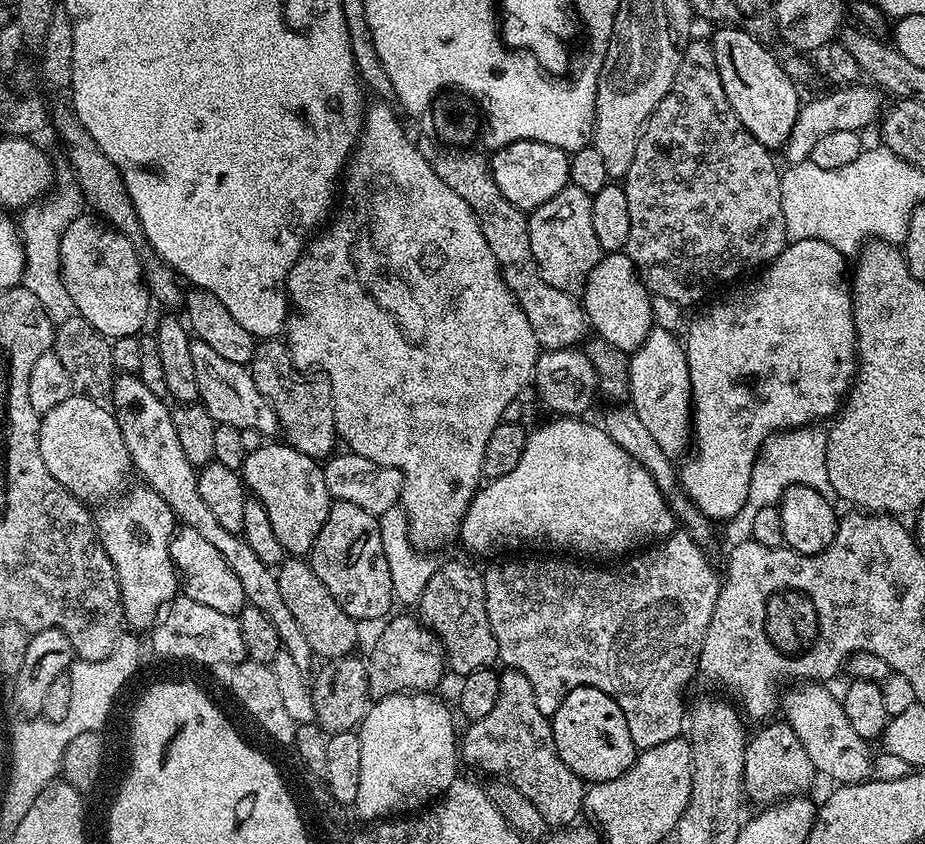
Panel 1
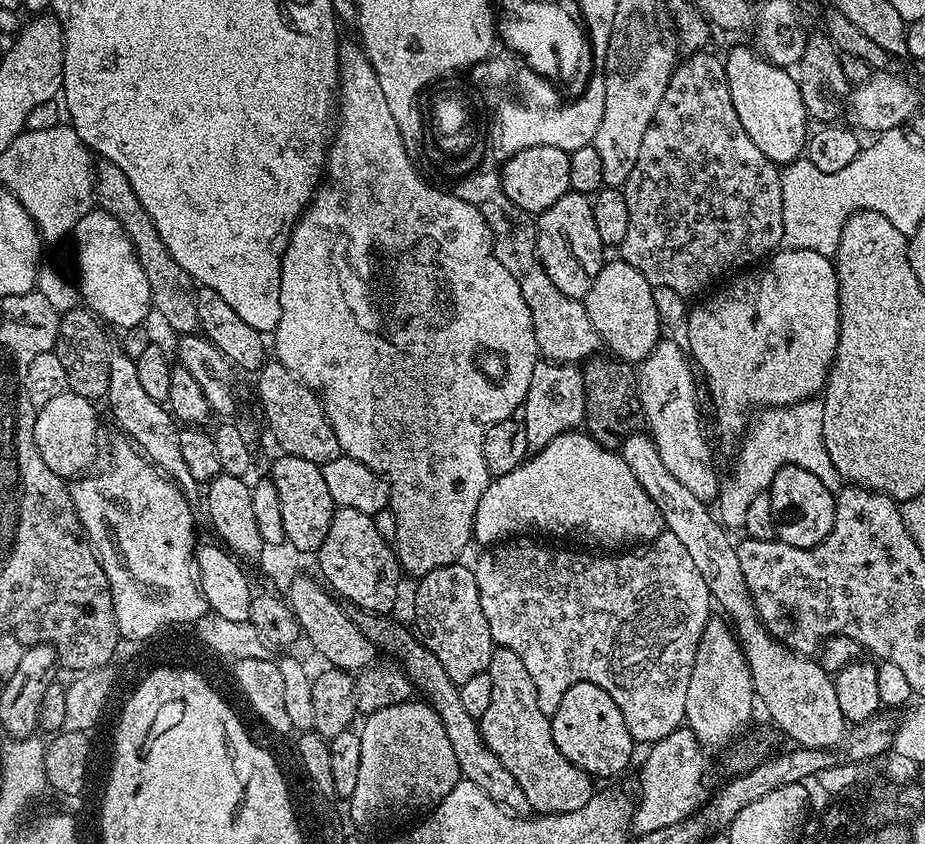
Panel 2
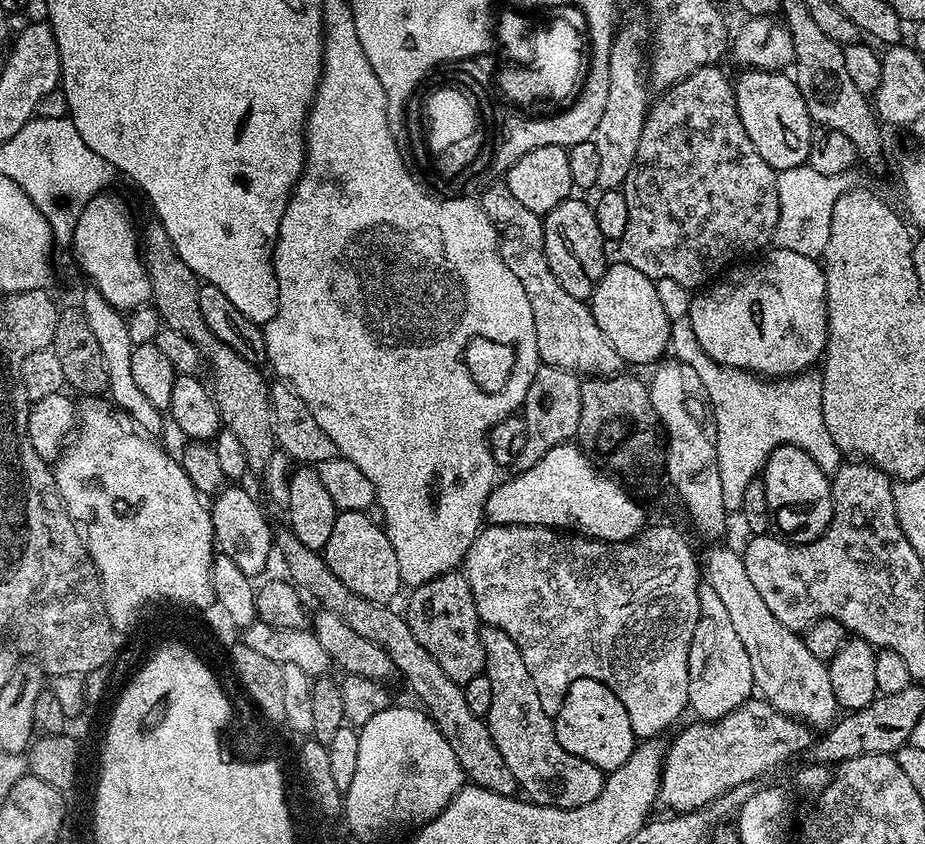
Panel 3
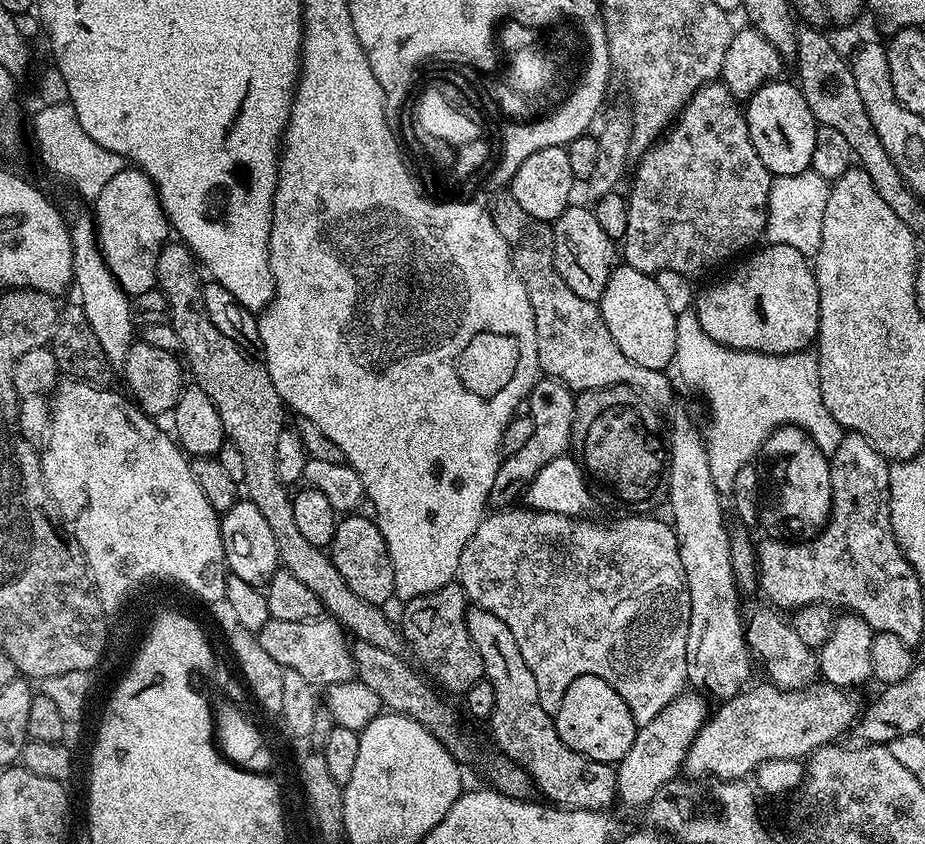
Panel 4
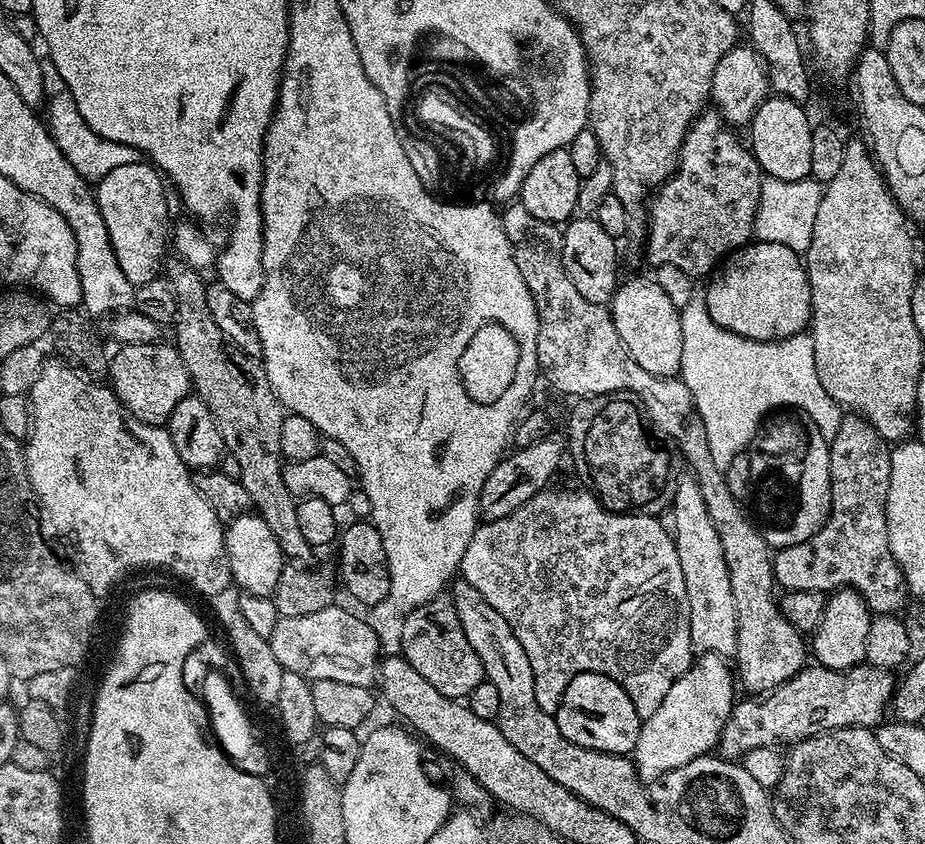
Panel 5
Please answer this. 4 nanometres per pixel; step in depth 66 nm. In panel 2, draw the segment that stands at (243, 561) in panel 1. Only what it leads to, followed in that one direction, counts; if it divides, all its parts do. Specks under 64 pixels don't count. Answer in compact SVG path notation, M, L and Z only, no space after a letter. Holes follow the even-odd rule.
M122 350L117 351L110 358L110 386L106 397L107 404L109 410L112 411L113 418L116 419L117 426L129 436L125 437L143 452L145 458L155 468L160 469L169 480L174 481L180 487L180 491L189 502L199 501L202 496L202 488L190 475L190 469L186 467L186 462L182 459L182 446L178 446L180 432L177 421L164 404L154 402L154 398L146 394L142 382L138 382L136 362Z

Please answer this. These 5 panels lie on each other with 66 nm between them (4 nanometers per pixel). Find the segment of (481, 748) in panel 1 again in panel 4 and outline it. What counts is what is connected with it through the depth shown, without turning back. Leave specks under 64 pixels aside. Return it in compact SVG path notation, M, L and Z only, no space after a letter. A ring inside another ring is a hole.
M472 606L466 614L466 630L470 630L470 638L482 658L484 679L494 686L494 714L490 727L500 747L497 749L528 771L535 791L540 791L545 801L591 812L611 809L612 800L614 804L617 799L616 768L570 750L570 746L558 738L555 719L546 714L542 702L538 702L534 674L530 674L530 666L526 666L526 658L522 658L522 650L518 650L518 641L510 634L510 626L506 626L498 614Z

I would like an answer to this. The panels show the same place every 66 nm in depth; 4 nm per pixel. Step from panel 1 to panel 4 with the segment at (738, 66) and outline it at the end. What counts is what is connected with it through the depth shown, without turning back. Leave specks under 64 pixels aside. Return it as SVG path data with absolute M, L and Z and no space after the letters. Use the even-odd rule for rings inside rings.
M784 78L768 81L746 101L743 113L750 130L750 142L754 142L754 150L758 150L758 158L762 158L762 166L766 166L768 172L773 176L785 176L811 169L818 125L795 83L787 84Z

